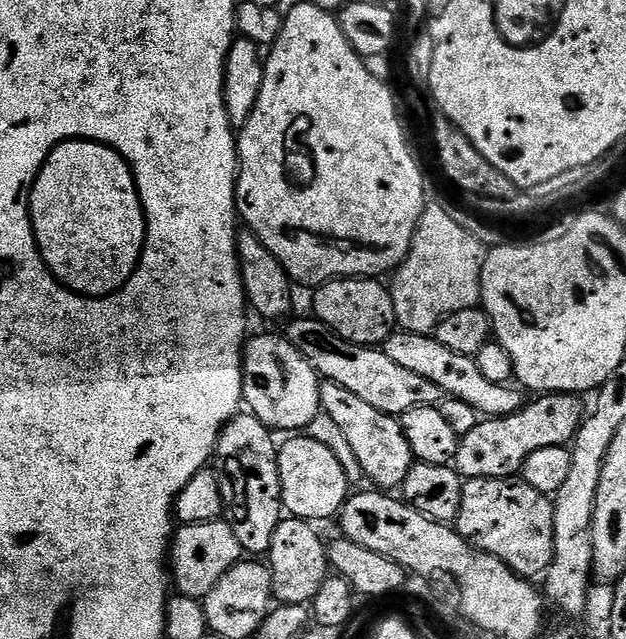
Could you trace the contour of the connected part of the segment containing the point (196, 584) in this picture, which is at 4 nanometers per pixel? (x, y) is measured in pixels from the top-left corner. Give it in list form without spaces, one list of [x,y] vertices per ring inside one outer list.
[[[225,519],[209,523],[193,523],[179,525],[174,530],[169,550],[169,573],[180,594],[184,597],[207,597],[213,587],[226,575],[233,566],[244,560],[245,554],[241,543],[237,543],[237,535],[233,535],[233,527]]]

